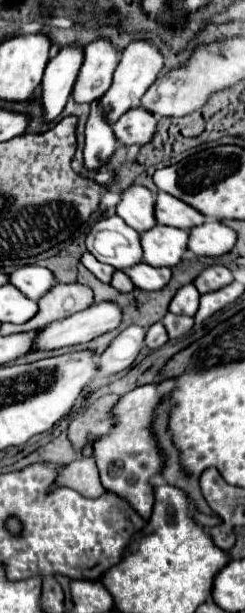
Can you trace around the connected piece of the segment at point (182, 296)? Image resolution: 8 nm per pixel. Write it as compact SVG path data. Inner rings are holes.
M186 284L186 286L182 286L182 288L176 292L176 296L172 298L172 302L170 302L170 312L172 312L172 314L194 316L196 310L198 310L198 298L200 298L200 294L198 294L196 286Z

